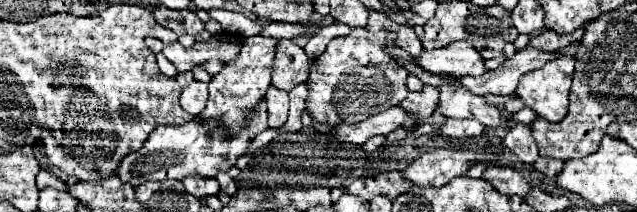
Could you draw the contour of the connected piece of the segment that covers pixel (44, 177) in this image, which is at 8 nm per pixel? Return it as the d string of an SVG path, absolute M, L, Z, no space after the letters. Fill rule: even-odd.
M41 170L39 174L37 174L37 186L39 188L47 188L47 186L51 186L51 188L57 188L57 190L69 190L69 186L61 180L61 178L57 178L53 172L49 172L49 170Z

